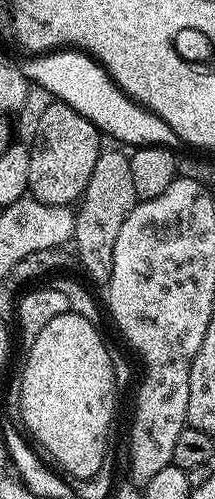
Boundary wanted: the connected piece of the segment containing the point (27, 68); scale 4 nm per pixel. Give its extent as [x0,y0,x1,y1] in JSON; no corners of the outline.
[21,50,182,149]

